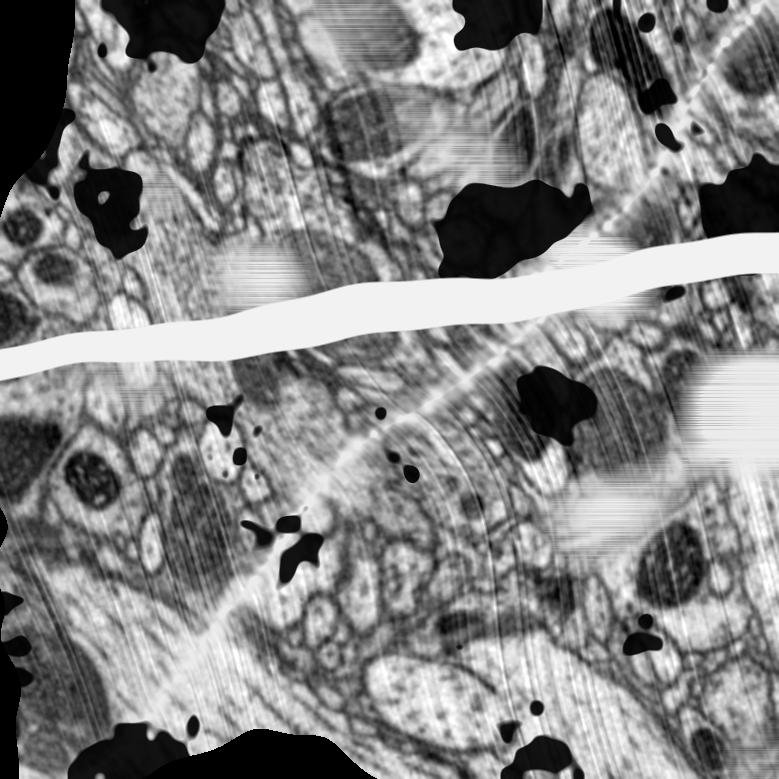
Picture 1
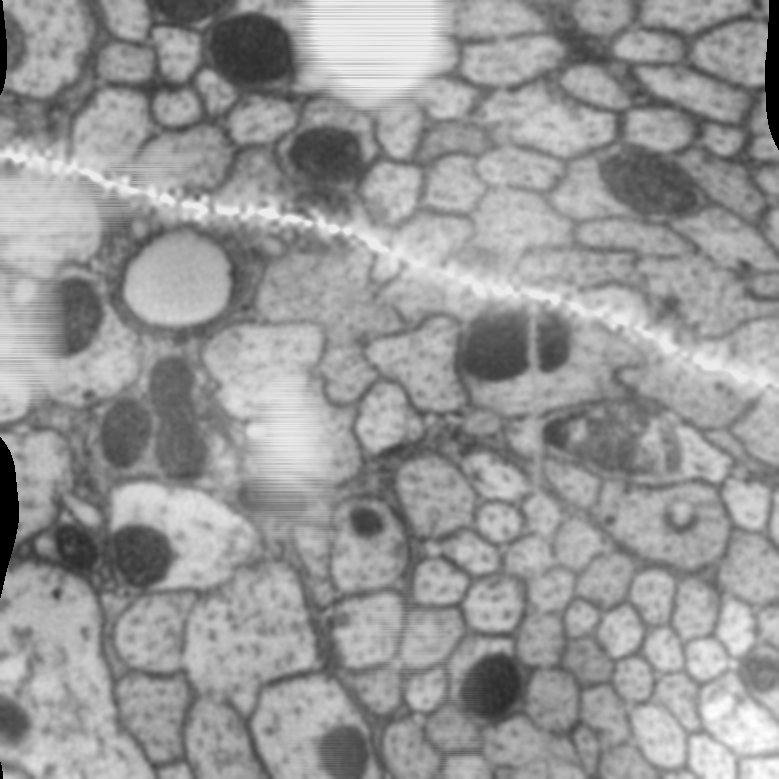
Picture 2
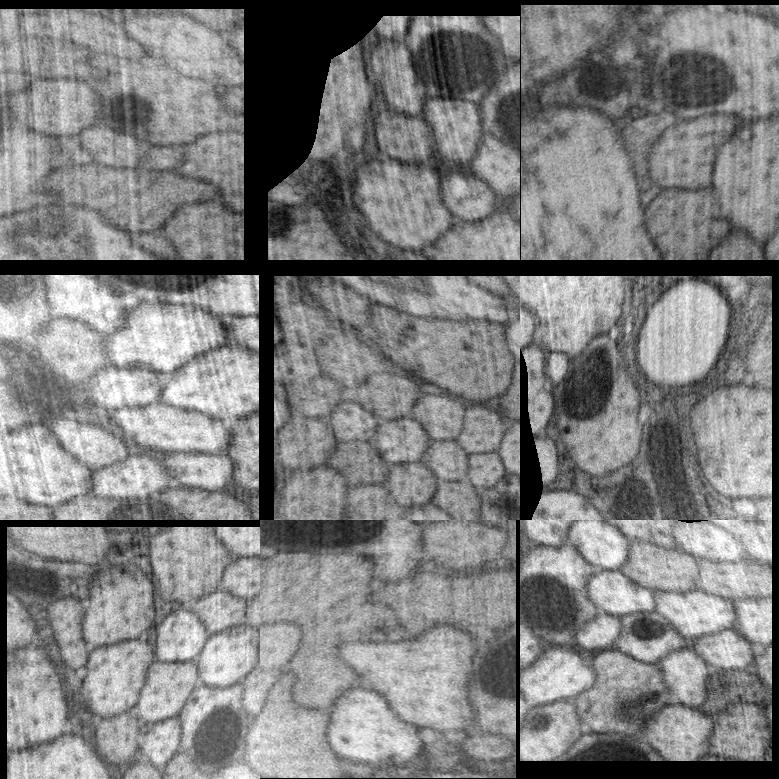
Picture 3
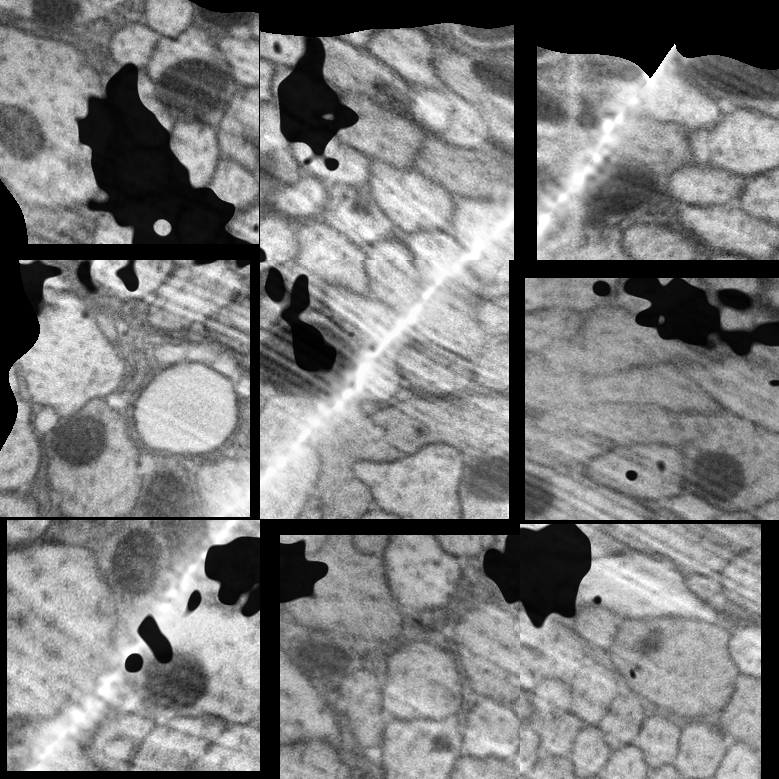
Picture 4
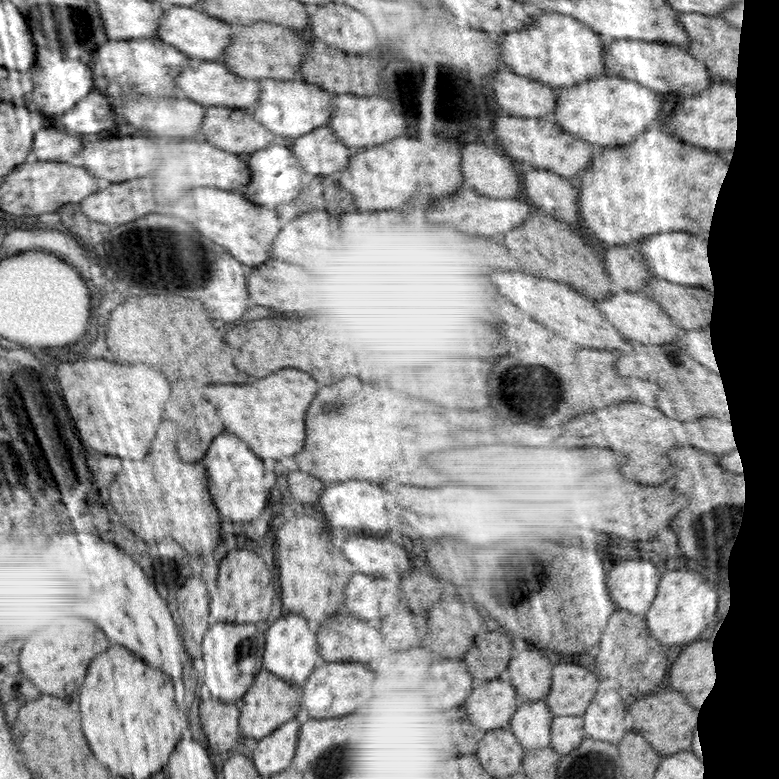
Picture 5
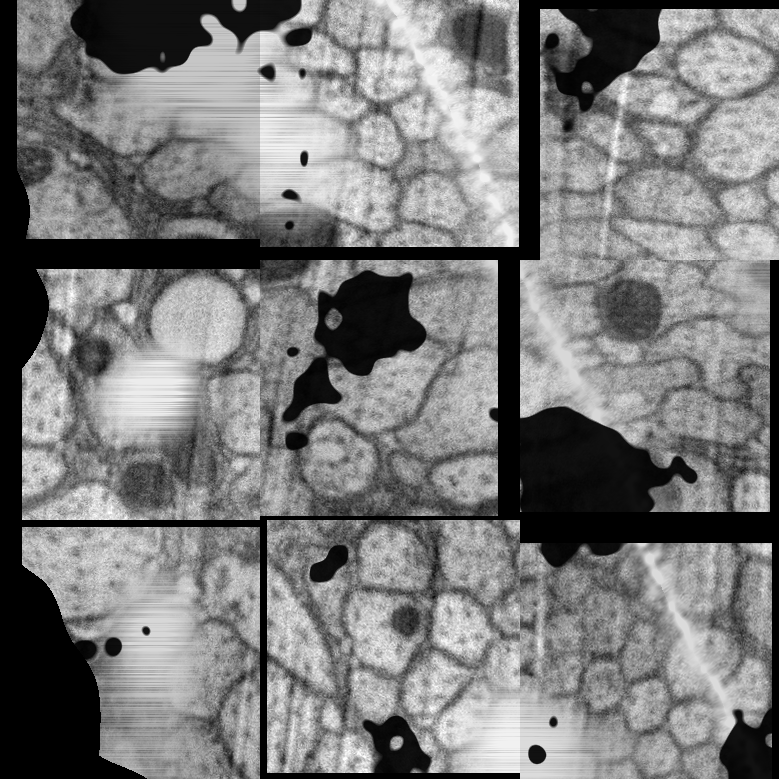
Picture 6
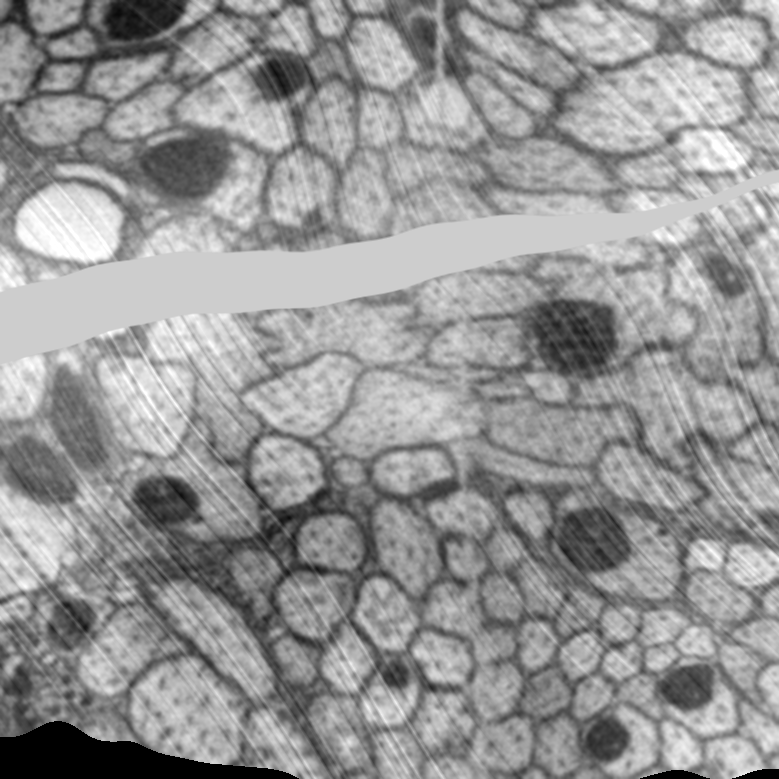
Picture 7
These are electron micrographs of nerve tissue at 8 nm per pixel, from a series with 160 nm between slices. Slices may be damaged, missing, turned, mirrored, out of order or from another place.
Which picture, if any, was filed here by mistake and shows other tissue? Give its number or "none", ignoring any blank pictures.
1

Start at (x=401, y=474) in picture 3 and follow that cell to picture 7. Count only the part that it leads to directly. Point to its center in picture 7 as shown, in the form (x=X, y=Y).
(x=592, y=697)

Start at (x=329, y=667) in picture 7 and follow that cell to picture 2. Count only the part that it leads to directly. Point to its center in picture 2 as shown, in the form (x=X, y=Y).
(x=431, y=634)

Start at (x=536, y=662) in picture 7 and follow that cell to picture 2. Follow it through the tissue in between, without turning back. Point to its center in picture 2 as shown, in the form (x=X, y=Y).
(x=584, y=618)

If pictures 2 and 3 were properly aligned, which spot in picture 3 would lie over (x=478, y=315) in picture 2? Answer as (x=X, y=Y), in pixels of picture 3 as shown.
(x=504, y=631)

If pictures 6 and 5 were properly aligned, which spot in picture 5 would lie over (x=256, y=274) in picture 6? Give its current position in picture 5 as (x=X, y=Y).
(x=93, y=260)

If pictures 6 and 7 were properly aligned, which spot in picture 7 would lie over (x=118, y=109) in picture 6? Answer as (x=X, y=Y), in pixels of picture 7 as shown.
(x=3, y=62)

